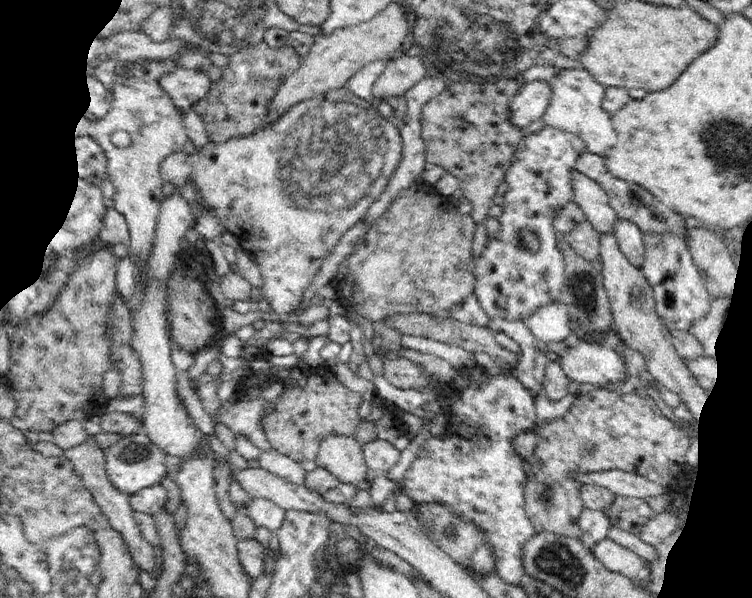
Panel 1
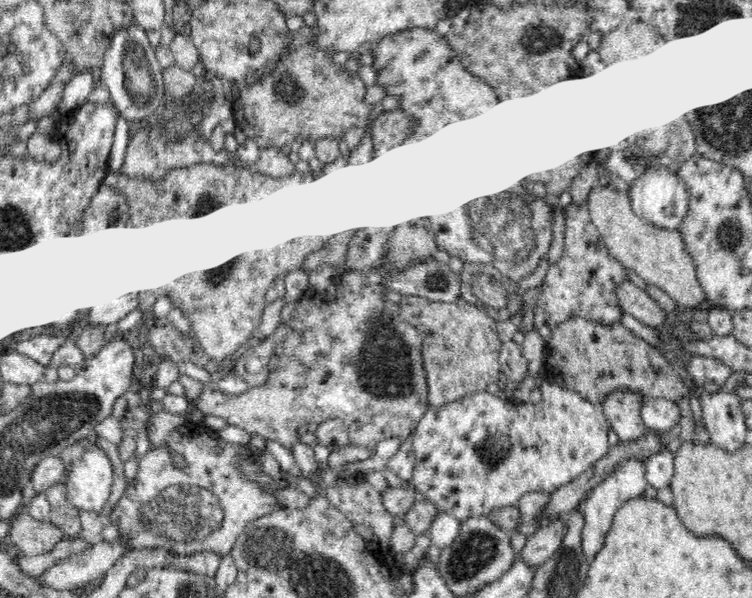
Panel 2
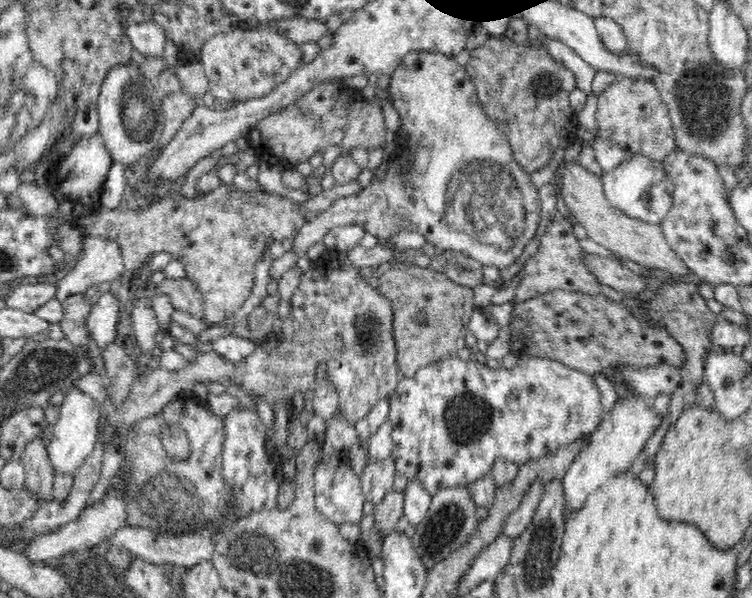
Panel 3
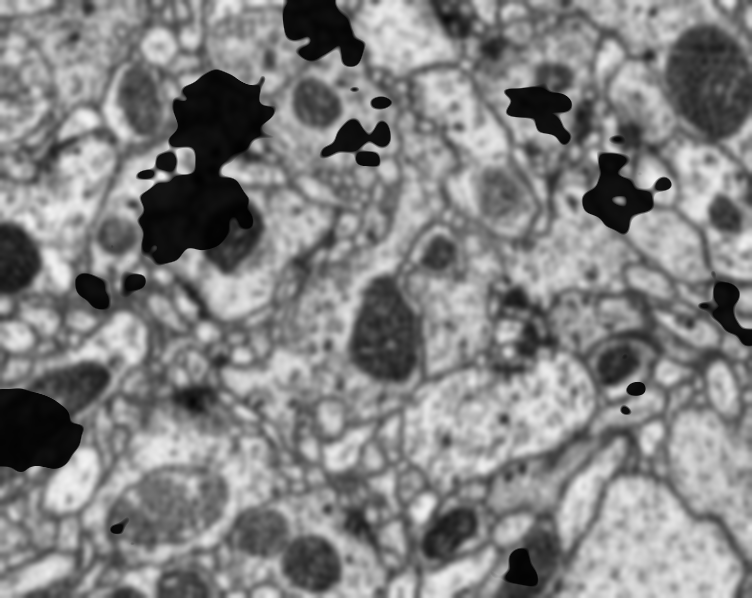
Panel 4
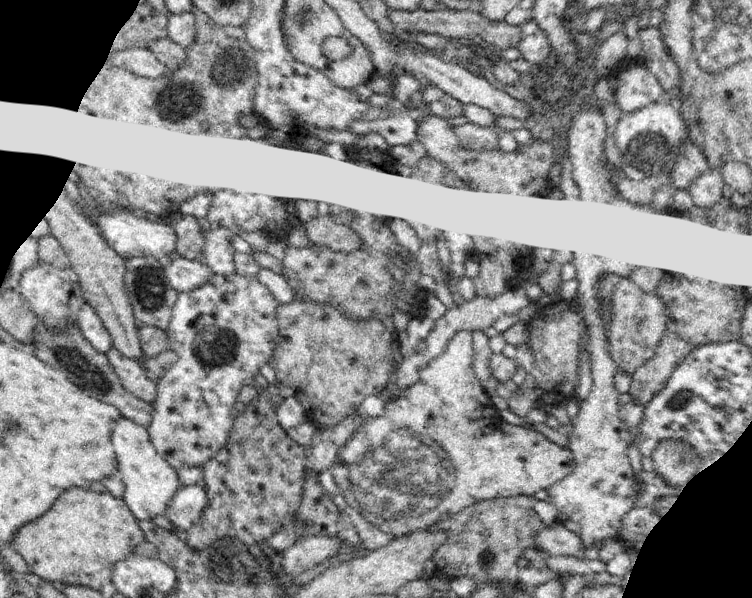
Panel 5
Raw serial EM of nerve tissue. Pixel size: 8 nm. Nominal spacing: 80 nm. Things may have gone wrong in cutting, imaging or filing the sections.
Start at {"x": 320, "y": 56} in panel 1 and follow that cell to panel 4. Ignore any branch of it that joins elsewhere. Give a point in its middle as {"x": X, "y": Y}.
{"x": 662, "y": 236}

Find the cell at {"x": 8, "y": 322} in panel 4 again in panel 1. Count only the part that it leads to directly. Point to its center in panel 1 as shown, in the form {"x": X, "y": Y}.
{"x": 304, "y": 532}

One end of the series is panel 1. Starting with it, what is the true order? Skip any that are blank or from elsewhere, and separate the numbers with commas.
1, 5, 3, 2, 4

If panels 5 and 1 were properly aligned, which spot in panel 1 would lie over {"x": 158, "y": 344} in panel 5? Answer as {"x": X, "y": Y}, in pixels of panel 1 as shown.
{"x": 580, "y": 239}

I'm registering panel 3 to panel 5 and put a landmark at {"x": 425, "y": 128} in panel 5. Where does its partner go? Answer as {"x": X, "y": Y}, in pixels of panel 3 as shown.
{"x": 211, "y": 330}

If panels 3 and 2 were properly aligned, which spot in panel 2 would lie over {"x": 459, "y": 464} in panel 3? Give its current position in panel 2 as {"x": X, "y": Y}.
{"x": 487, "y": 491}

